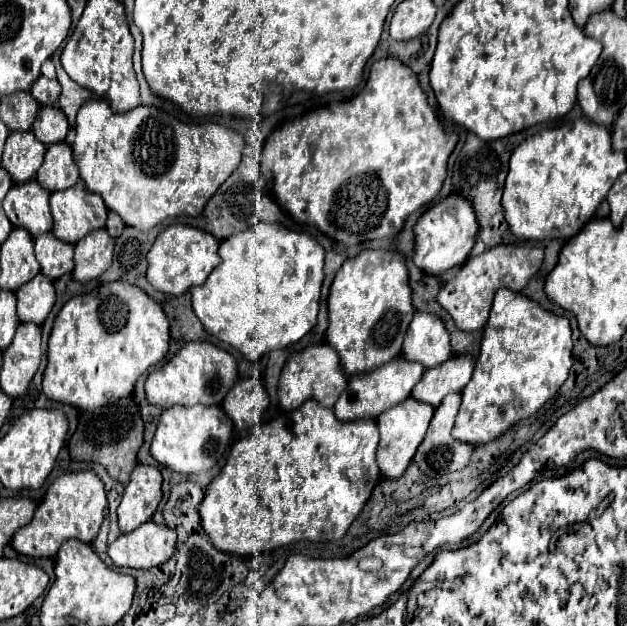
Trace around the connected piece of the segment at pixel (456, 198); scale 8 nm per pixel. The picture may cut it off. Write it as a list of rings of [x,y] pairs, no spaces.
[[[449,195],[441,203],[427,209],[415,225],[415,257],[413,263],[429,275],[441,275],[443,271],[461,265],[475,245],[479,223],[473,205],[461,195]]]

